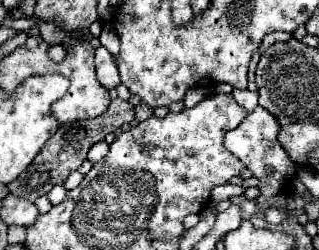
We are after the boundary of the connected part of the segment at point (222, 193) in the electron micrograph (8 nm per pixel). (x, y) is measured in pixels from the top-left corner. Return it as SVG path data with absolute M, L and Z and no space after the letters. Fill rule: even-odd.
M227 183L214 187L211 191L210 200L214 203L219 203L223 200L229 200L230 197L240 196L243 192L244 188L242 186Z

